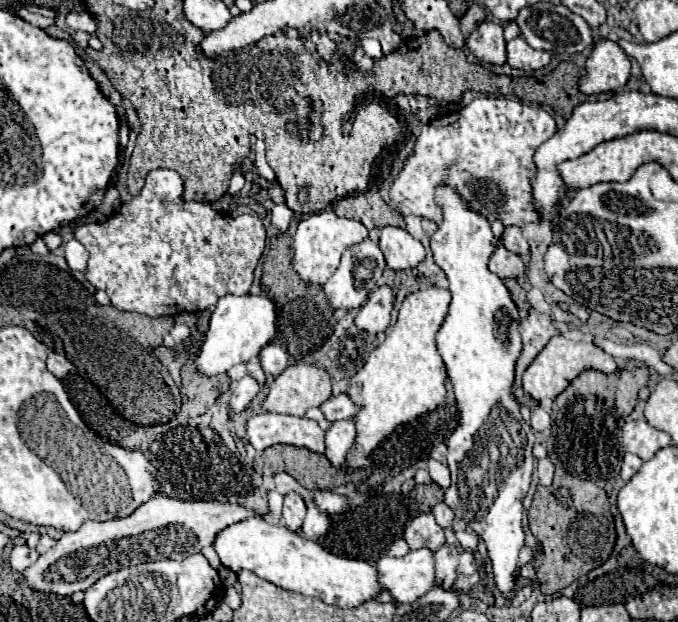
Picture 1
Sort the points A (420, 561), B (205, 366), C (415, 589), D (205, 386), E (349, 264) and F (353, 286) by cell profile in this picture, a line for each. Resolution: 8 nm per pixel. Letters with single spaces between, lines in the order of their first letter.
A C
B
D
E F

